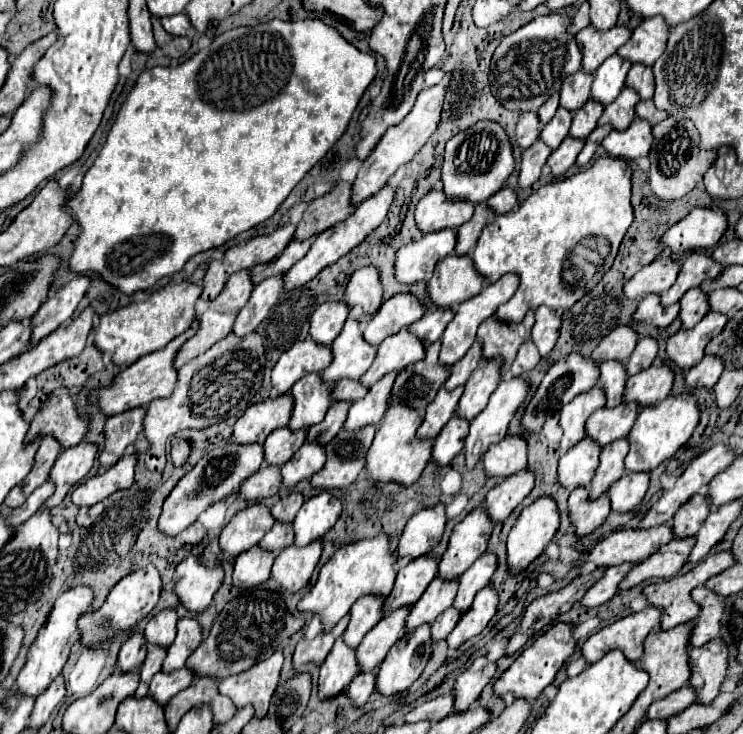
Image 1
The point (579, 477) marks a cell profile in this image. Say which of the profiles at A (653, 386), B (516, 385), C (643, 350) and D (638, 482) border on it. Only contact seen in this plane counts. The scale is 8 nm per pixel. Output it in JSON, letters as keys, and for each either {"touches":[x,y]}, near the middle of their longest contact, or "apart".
{"A":"apart","B":"apart","C":"apart","D":"apart"}

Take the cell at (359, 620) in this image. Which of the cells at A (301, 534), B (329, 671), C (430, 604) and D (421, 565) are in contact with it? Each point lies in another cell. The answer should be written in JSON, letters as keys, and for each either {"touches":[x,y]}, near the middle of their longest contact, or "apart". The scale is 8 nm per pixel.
{"A":"apart","B":{"touches":[345,644]},"C":"apart","D":{"touches":[380,608]}}

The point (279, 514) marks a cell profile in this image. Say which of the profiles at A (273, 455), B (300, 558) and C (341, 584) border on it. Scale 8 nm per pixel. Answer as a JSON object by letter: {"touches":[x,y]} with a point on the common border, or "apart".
{"A":"apart","B":"apart","C":"apart"}

